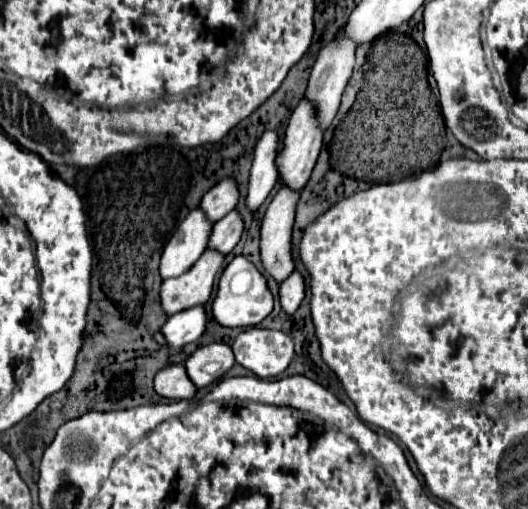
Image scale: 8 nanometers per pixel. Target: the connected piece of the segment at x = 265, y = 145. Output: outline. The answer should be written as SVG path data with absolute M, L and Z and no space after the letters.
M268 129L256 143L254 151L254 163L250 169L250 183L248 183L248 197L246 205L248 209L256 211L268 193L272 191L278 173L276 173L276 153L278 153L278 131Z

